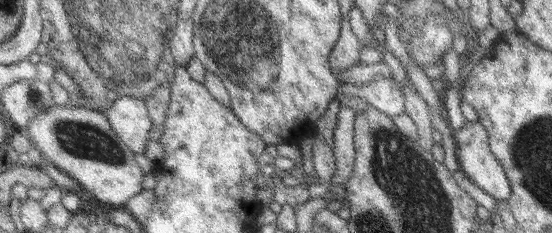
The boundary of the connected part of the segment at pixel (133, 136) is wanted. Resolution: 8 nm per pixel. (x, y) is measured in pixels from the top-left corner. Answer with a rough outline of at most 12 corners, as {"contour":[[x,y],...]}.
{"contour":[[118,96],[103,114],[132,153],[153,127],[143,100]]}

